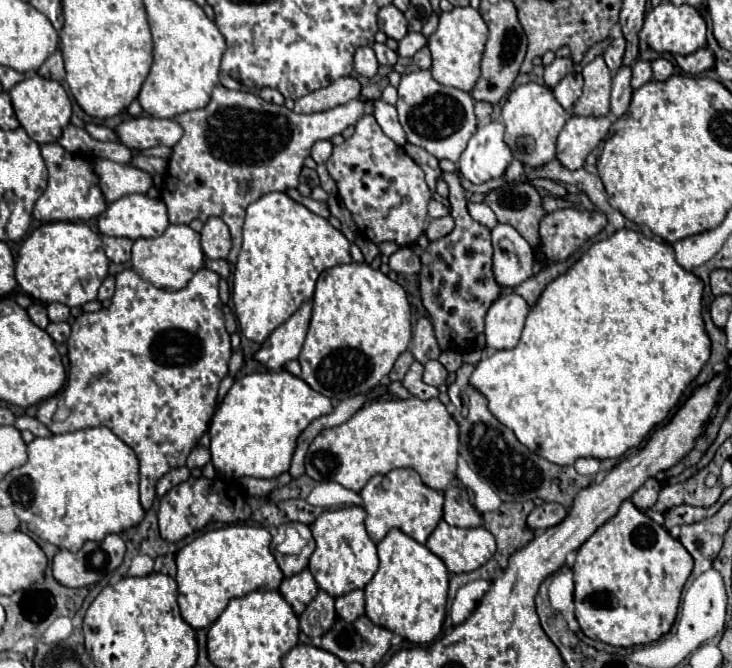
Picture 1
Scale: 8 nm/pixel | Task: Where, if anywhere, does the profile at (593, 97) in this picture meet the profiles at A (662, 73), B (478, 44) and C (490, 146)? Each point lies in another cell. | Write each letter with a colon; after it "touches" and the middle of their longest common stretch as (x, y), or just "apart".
A: apart
B: apart
C: apart

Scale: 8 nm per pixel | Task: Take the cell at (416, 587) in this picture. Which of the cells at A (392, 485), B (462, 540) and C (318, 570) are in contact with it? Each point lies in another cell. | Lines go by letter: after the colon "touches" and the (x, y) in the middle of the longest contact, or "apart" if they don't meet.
A: touches (401, 532)
B: touches (439, 558)
C: touches (377, 567)

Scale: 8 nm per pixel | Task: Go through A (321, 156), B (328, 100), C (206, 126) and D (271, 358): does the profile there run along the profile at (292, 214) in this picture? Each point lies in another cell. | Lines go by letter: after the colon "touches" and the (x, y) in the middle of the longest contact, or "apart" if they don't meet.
A: apart
B: apart
C: touches (244, 218)
D: touches (285, 321)

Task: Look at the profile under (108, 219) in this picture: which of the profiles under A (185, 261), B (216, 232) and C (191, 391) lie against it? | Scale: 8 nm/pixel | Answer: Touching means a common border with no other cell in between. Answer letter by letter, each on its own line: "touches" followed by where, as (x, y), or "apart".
A: touches (154, 236)
B: apart
C: apart

